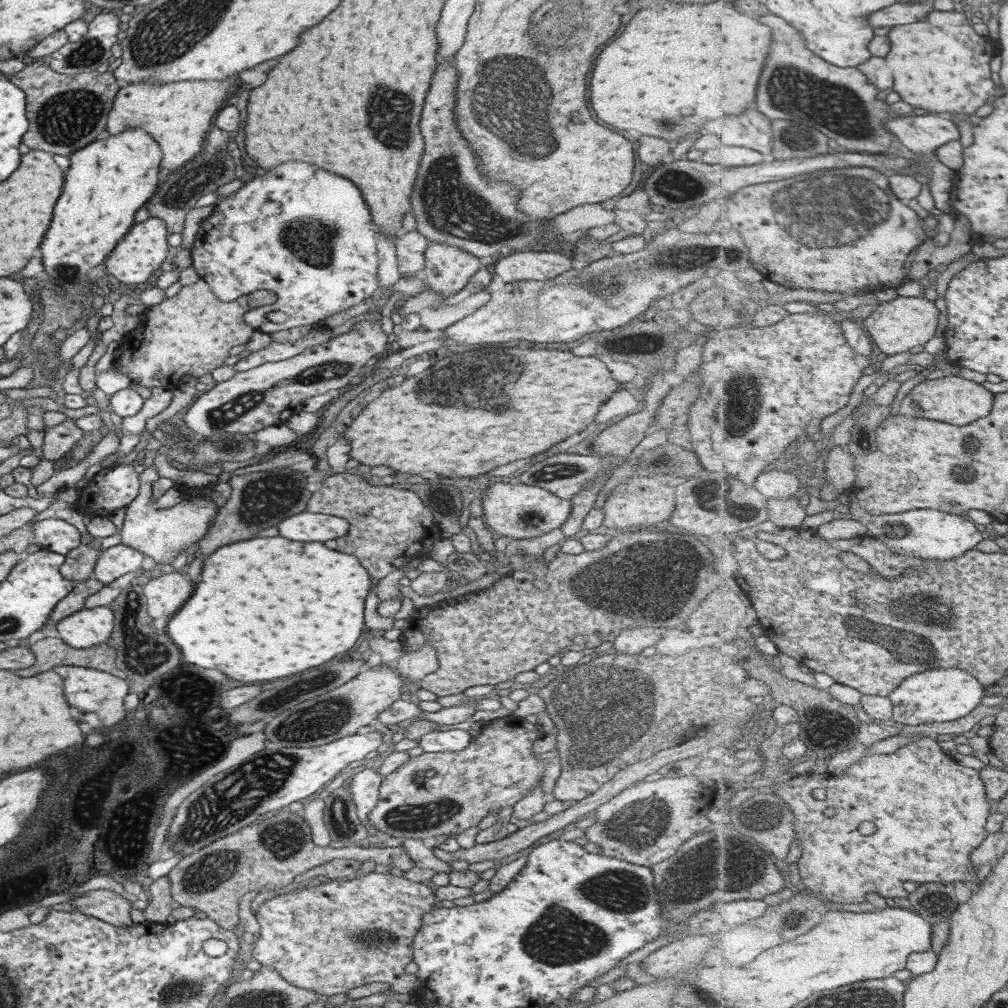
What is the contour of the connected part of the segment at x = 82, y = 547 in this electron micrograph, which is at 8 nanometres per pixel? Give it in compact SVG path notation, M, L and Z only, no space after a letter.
M94 537L90 543L79 544L64 554L64 562L59 567L63 578L71 582L87 580L92 576L94 564L101 551L100 539Z

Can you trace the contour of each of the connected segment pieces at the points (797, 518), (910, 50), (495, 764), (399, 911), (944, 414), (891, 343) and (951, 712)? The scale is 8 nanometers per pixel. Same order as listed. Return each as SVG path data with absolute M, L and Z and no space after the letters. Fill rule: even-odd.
M798 495L787 499L772 498L766 501L769 521L779 529L795 528L803 524L807 518L807 510L801 506Z
M956 10L933 11L915 24L905 24L905 26L893 28L889 34L891 54L885 60L889 62L889 66L893 70L895 90L903 96L902 100L909 102L913 108L925 108L925 110L939 115L964 113L972 116L977 108L992 101L997 94L997 82L993 80L993 72L991 72L991 64L989 64L991 58L995 56L994 44L985 34L977 34L977 30L963 26L963 24L957 26L955 22L965 22L965 16L959 16L959 12Z
M509 716L509 748L501 748L501 722L487 721L479 730L479 736L471 737L469 745L461 751L438 751L423 753L409 758L393 772L386 774L378 788L378 799L375 806L367 813L367 821L375 830L385 837L398 840L423 840L439 835L454 838L468 828L477 826L489 811L508 812L525 793L535 785L540 785L540 778L545 771L545 760L532 754L532 744L543 734L535 722L527 723L525 718Z
M373 871L348 879L328 880L295 893L281 891L261 902L252 912L259 931L252 942L251 956L261 966L275 970L289 984L308 988L325 997L347 993L351 988L369 982L383 982L389 984L394 993L408 995L418 984L414 975L404 973L404 967L412 961L410 942L419 928L420 918L437 905L434 892L421 881Z
M947 374L942 378L923 380L905 395L899 412L905 416L927 418L957 426L967 426L979 418L989 416L996 394L989 392L981 383Z
M927 294L917 297L897 296L891 301L880 303L863 323L880 352L892 356L911 352L915 347L924 347L929 340L933 340L939 328L939 318L941 310L937 308L933 296Z
M957 667L933 668L907 678L890 695L893 702L893 721L901 726L918 726L933 722L951 722L971 714L981 705L985 694L981 682L968 670Z

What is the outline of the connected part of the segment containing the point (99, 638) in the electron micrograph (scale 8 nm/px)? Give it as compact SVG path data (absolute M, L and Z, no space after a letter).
M107 606L81 608L62 618L55 625L59 638L74 649L106 642L113 630L113 615Z

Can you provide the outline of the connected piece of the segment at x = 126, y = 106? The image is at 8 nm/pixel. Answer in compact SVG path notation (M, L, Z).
M166 82L122 84L112 100L107 114L106 131L109 135L125 129L143 129L159 145L162 155L160 167L177 170L204 149L205 133L212 126L219 102L225 96L229 82Z

